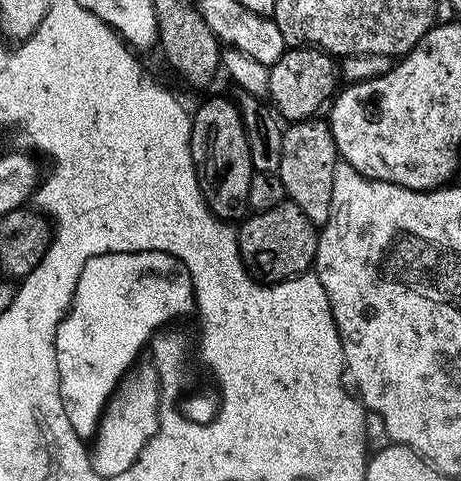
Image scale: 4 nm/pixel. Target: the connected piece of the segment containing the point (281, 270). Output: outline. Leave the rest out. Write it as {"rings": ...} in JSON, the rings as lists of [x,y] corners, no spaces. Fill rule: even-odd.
{"rings":[[[288,201],[275,205],[275,209],[260,212],[261,223],[246,218],[242,227],[236,228],[237,248],[241,259],[250,275],[268,284],[282,283],[285,279],[294,279],[297,275],[304,275],[314,266],[317,249],[317,235],[311,220],[299,205]],[[257,235],[265,238],[265,247],[269,251],[261,251],[257,244]]]}

